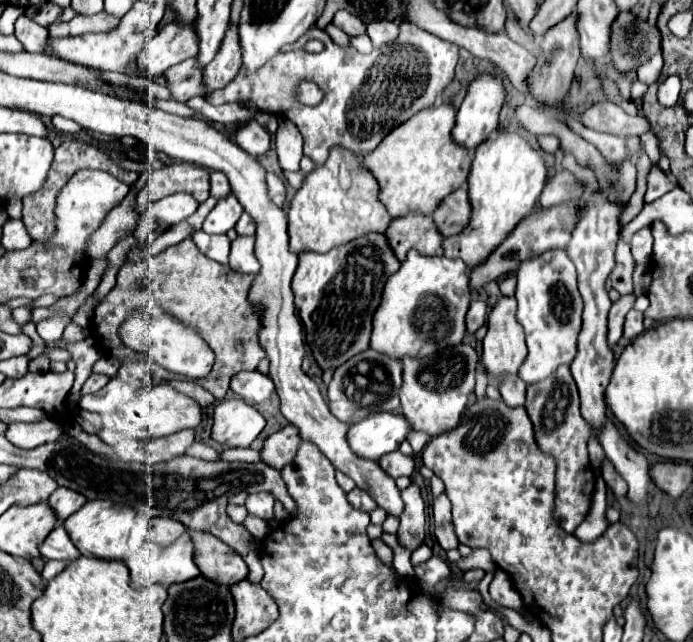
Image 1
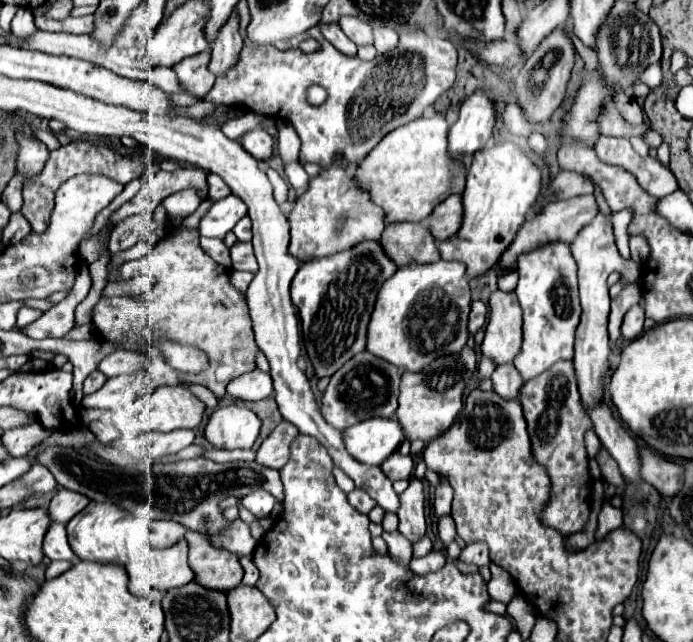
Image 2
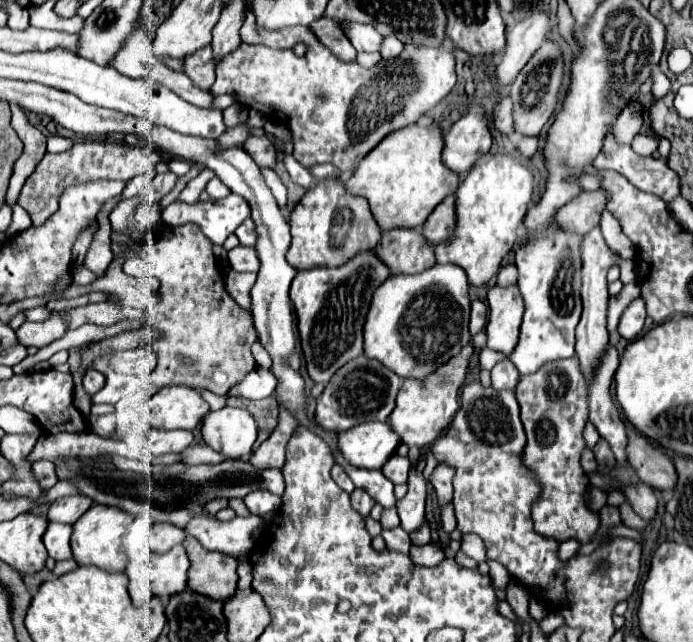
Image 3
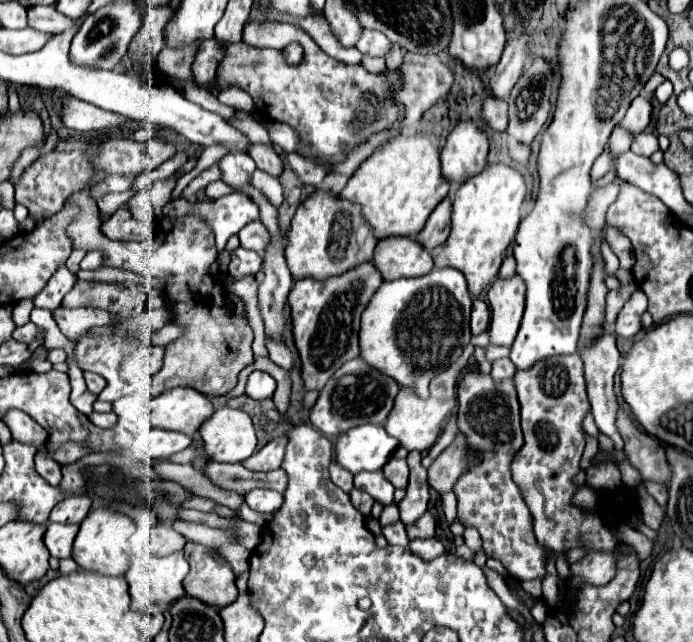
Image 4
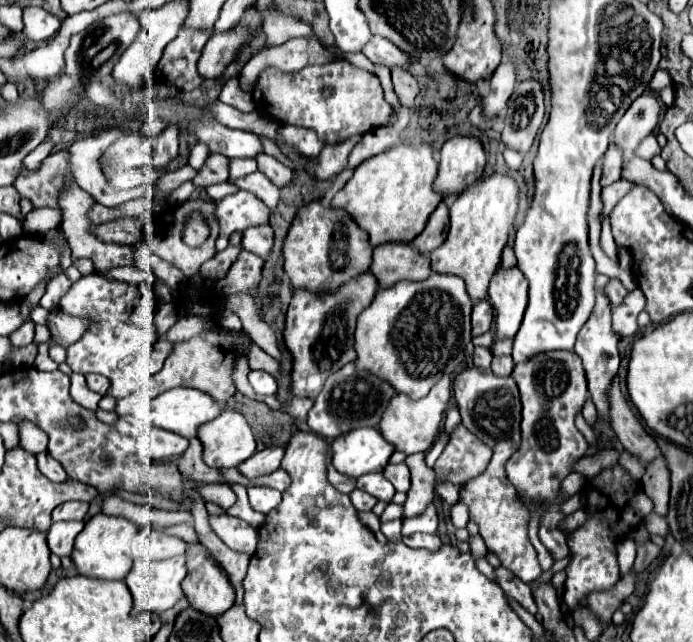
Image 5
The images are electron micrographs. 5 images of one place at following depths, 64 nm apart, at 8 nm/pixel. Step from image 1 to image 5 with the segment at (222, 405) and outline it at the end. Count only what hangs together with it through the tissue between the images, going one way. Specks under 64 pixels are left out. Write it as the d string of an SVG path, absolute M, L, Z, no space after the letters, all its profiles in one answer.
M222 410L220 416L198 428L204 444L204 462L212 468L232 468L256 452L256 440L244 414Z

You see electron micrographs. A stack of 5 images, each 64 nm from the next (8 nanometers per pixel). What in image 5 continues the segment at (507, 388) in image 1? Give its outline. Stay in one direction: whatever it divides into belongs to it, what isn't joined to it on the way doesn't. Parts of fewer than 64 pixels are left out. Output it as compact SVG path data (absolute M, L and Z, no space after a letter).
M500 356L500 358L492 358L492 372L496 376L510 376L514 370L514 362L512 356Z

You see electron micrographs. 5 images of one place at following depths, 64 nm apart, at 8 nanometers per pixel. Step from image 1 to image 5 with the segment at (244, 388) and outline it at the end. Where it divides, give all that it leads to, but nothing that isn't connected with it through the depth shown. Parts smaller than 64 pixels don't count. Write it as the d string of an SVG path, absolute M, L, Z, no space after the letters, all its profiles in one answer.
M262 370L250 372L250 374L248 374L248 380L250 380L250 386L254 388L256 394L260 394L260 396L272 396L272 394L276 394L278 384L276 384L276 380L274 380L270 374L266 374L266 372L262 372Z

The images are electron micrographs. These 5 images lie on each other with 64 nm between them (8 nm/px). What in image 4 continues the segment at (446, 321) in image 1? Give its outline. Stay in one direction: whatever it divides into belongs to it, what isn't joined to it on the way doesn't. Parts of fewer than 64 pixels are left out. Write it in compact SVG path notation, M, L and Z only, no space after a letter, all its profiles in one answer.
M434 268L430 274L418 278L398 278L384 282L376 290L376 296L372 296L372 304L368 304L364 310L360 328L360 356L374 368L380 368L380 372L386 376L396 378L400 386L414 388L418 396L428 396L428 384L432 376L448 368L470 342L470 306L472 298L466 278L462 272L456 272L456 268Z

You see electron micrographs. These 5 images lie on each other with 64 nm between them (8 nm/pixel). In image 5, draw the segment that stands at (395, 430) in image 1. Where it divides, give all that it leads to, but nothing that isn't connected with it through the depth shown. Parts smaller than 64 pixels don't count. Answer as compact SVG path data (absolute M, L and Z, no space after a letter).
M356 428L332 442L332 464L338 472L358 478L368 472L382 472L394 452L378 428Z

